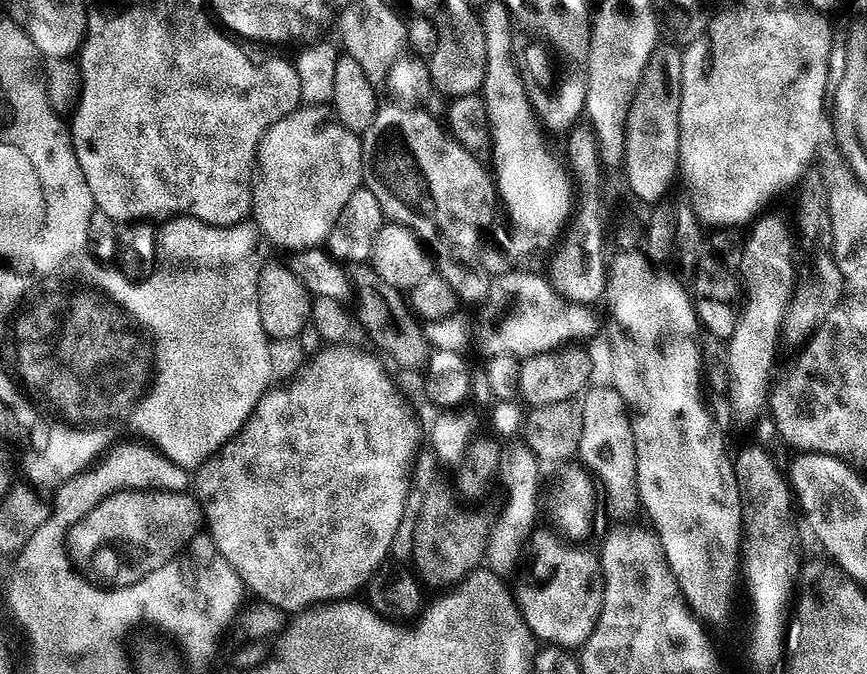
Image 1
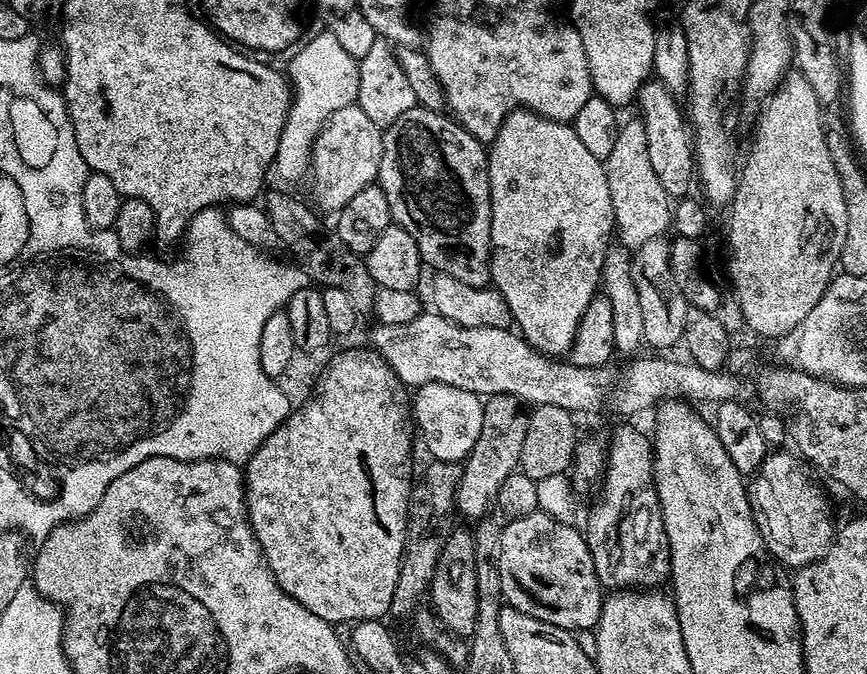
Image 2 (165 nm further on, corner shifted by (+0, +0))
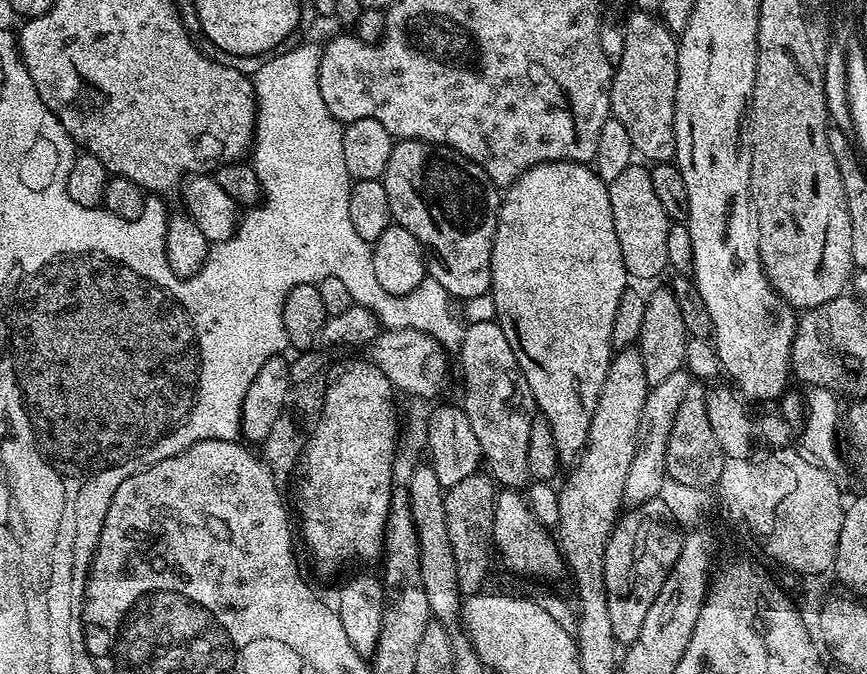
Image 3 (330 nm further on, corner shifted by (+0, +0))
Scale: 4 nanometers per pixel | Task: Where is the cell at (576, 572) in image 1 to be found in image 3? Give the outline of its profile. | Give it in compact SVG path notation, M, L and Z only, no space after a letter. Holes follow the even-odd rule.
M497 491L492 543L495 551L504 555L505 566L520 576L541 576L544 580L552 580L555 576L565 575L566 565L559 543L553 533L541 524L519 491Z

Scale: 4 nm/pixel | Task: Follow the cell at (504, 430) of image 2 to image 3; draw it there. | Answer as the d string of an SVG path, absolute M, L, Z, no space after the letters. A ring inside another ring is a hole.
M477 474L462 478L458 486L447 489L444 493L446 506L446 530L450 530L450 546L458 566L458 586L461 597L479 596L485 591L484 583L488 580L488 567L494 556L492 531L494 530L494 506L498 485L491 475Z

